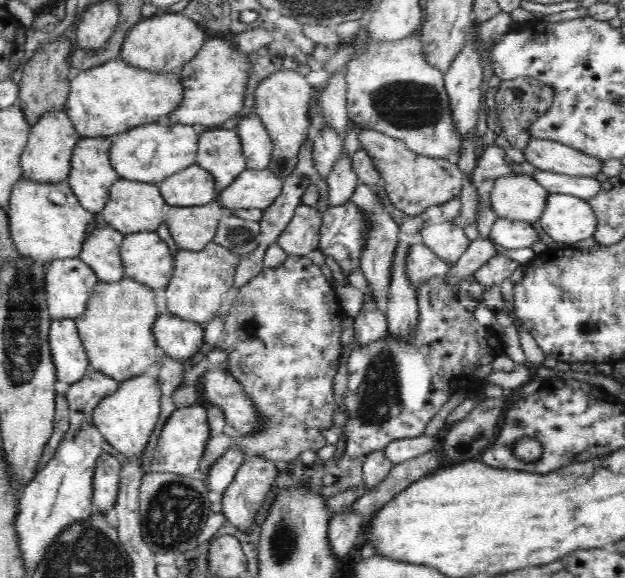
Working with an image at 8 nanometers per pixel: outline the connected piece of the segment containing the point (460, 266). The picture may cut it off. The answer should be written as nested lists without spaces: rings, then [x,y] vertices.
[[[476,238],[470,242],[462,257],[447,271],[445,279],[460,290],[460,279],[474,275],[482,265],[486,265],[497,254],[495,243],[489,238]]]

